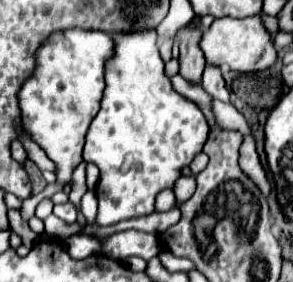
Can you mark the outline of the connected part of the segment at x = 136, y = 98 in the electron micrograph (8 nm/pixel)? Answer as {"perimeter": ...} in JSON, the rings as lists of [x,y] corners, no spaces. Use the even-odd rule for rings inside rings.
{"perimeter":[[[153,28],[111,34],[113,56],[105,64],[107,86],[99,114],[93,118],[87,132],[87,144],[83,150],[83,158],[87,162],[93,162],[101,170],[97,182],[99,210],[95,220],[99,226],[109,226],[135,216],[151,214],[155,210],[155,196],[163,188],[173,188],[175,180],[181,176],[181,168],[191,164],[191,160],[203,150],[209,136],[209,126],[201,110],[171,88],[171,82],[163,72],[163,60],[159,56],[155,36],[157,34]]]}

